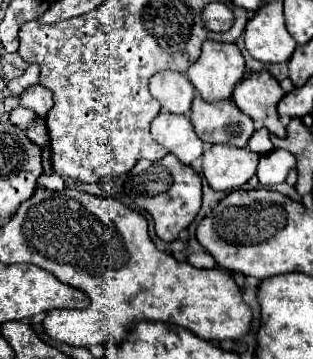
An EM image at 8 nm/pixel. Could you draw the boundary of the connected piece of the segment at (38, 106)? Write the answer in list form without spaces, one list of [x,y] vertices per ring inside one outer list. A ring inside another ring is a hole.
[[[36,84],[30,90],[26,90],[24,96],[20,96],[20,104],[24,108],[34,110],[38,116],[46,116],[48,110],[54,106],[54,100],[52,100],[52,92],[48,88]]]

